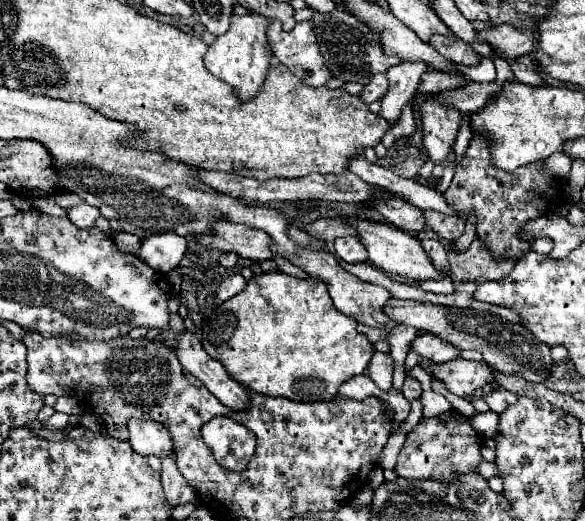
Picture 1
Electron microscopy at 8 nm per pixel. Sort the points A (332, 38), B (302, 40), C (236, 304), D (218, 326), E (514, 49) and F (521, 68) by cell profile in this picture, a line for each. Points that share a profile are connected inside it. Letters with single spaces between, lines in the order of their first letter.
A
B
C D
E
F

